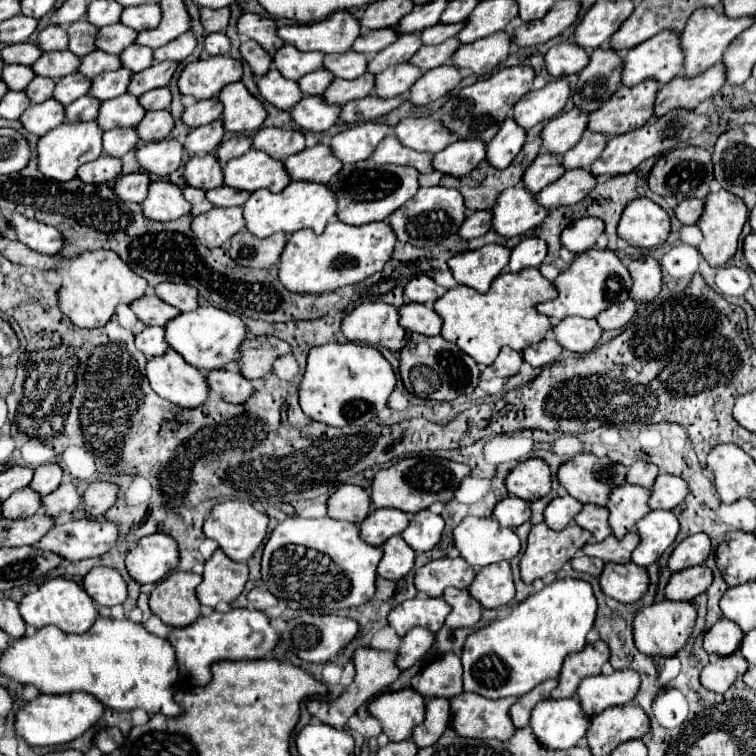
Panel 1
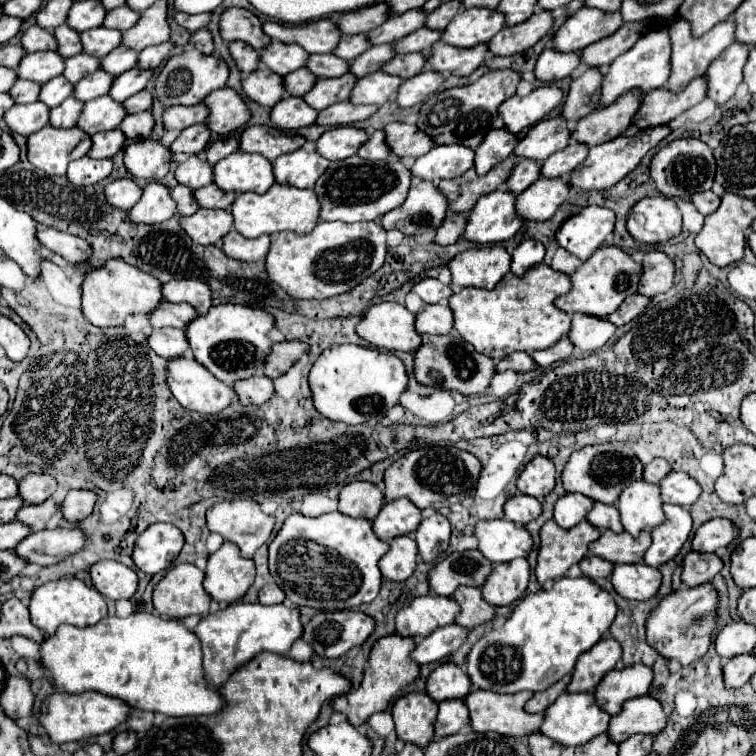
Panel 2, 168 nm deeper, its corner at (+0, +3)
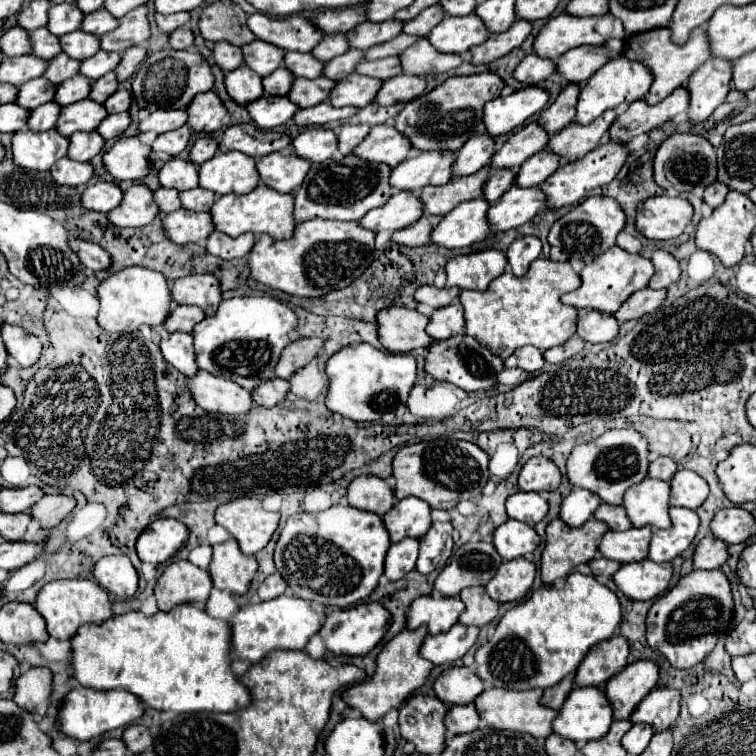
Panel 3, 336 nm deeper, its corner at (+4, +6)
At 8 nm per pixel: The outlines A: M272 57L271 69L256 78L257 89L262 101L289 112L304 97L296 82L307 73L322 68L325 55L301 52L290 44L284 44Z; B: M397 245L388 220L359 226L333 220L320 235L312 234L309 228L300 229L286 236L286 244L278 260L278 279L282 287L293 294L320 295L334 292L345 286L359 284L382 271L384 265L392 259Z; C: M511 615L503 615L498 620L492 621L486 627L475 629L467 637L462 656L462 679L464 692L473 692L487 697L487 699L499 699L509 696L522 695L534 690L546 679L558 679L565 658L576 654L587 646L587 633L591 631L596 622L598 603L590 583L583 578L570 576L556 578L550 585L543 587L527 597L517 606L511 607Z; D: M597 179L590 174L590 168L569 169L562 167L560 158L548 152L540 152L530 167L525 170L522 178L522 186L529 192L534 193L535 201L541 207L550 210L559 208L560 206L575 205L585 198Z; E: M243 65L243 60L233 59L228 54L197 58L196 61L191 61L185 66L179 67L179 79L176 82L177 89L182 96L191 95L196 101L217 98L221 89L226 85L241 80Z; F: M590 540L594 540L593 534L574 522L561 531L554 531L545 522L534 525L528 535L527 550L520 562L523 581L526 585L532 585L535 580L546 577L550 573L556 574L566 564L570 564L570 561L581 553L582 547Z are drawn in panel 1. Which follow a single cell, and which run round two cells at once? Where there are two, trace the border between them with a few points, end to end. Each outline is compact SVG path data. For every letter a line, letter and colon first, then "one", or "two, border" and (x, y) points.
A: two, border (272, 66), (283, 76), (295, 82)
B: one
C: one
D: two, border (566, 170), (550, 182), (534, 194)
E: one
F: one

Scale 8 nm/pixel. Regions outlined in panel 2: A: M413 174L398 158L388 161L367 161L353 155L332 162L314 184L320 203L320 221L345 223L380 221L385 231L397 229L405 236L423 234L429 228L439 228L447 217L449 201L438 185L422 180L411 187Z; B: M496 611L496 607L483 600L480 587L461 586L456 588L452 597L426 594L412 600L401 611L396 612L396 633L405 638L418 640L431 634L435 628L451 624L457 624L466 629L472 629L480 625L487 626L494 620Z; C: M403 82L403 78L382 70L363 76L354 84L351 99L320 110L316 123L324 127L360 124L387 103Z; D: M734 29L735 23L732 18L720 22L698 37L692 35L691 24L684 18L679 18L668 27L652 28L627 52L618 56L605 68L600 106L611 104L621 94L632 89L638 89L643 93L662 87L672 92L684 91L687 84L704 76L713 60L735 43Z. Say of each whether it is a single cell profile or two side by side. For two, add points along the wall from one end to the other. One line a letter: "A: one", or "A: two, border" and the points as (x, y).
A: two, border (410, 186), (404, 202), (390, 209), (378, 219)
B: two, border (452, 596), (459, 606), (454, 623)
C: two, border (349, 100), (354, 104), (375, 104), (379, 106)
D: two, border (668, 27), (670, 52), (669, 75), (665, 83), (666, 86)

